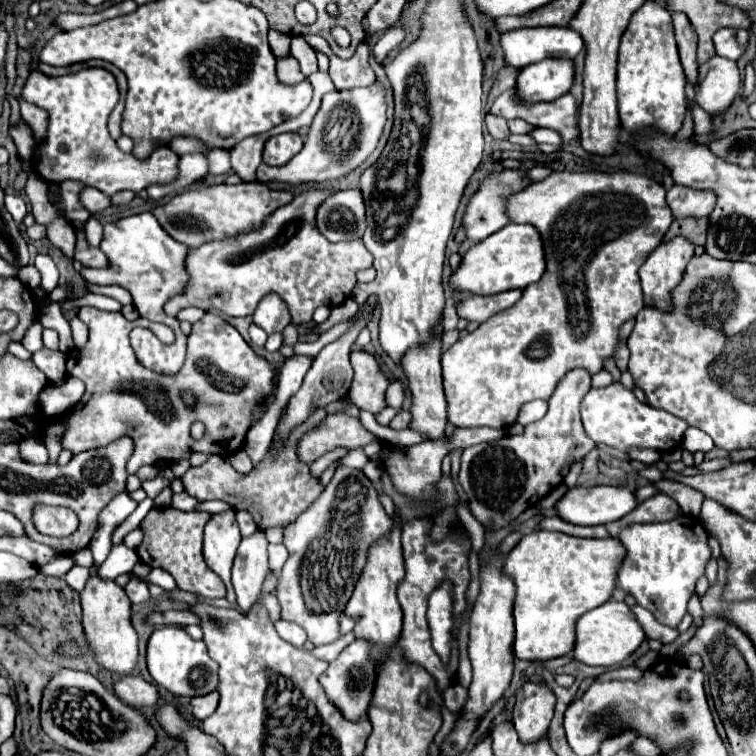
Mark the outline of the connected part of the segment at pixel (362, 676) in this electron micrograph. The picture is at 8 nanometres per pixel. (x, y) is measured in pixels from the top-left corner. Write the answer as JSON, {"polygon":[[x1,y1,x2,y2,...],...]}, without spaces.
{"polygon":[[356,638,334,662,330,662,328,670,320,676,320,684,324,686,328,700,336,704,336,708,340,710,340,714,344,714,344,718,354,722,366,718,368,708,372,706,374,686,378,678,378,664,370,658,370,652,372,652,372,642]]}

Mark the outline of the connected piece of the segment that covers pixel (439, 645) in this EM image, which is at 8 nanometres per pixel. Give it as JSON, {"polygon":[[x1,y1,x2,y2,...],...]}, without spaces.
{"polygon":[[448,582,438,586,430,596,428,624,434,650,444,662,448,662,452,650,452,586,448,586]]}

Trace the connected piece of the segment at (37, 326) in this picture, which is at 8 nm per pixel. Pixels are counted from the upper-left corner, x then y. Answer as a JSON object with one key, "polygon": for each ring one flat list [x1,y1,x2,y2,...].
{"polygon":[[36,318,36,322,32,322,32,328,28,328,28,332,24,334,24,338,22,338,22,344,24,344,24,348,26,350,30,350,30,352,34,352,34,350,40,350,40,346,44,346,42,344,42,324,40,324,40,320]]}

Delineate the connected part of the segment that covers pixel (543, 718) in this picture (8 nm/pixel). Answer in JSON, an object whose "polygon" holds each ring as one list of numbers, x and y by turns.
{"polygon":[[546,682,522,684,522,688,516,692,516,704,512,710,512,722,522,742,536,742,546,734,554,716,554,706,556,694]]}

